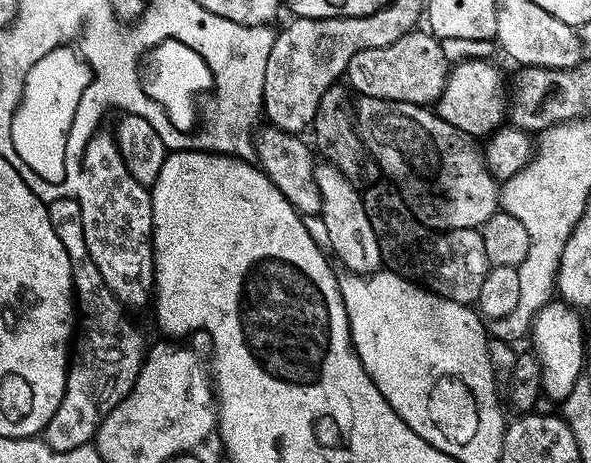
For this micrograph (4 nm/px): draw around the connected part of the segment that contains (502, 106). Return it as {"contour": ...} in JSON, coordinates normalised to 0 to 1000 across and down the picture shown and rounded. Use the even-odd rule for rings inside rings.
{"contour":[[[834,132],[819,134],[778,134],[763,149],[761,171],[755,184],[755,197],[748,201],[748,214],[741,222],[743,253],[765,268],[780,289],[797,302],[821,302],[829,292],[851,279],[860,255],[860,168],[836,145]]]}

